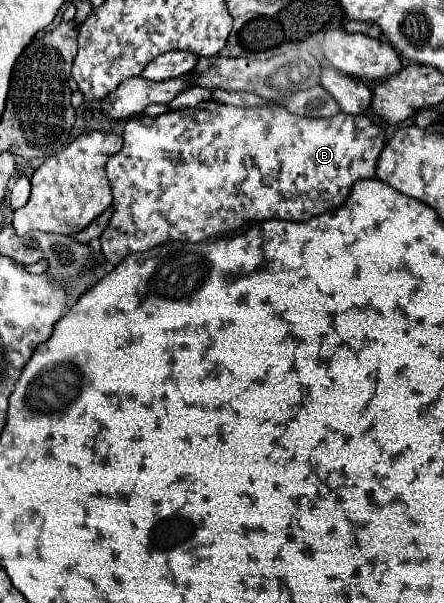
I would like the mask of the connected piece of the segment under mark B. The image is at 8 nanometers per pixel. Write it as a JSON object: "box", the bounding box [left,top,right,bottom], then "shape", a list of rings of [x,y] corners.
{"box":[99,100,385,266],"shape":[[[209,100],[209,102],[203,102],[195,108],[173,110],[173,112],[165,112],[161,116],[155,116],[155,118],[133,116],[125,124],[123,148],[119,152],[115,152],[107,162],[107,178],[109,178],[111,192],[113,192],[113,216],[99,238],[103,254],[111,266],[117,266],[127,254],[145,252],[145,250],[151,250],[159,244],[173,242],[173,240],[201,242],[211,236],[237,230],[245,222],[251,222],[251,220],[269,220],[269,218],[295,220],[295,222],[311,220],[313,216],[319,216],[323,212],[339,208],[347,200],[351,188],[357,180],[375,178],[375,164],[377,164],[379,152],[383,152],[383,148],[385,148],[385,130],[381,126],[373,124],[371,118],[365,114],[347,116],[345,112],[339,112],[331,118],[305,118],[305,116],[295,116],[295,114],[287,112],[287,108],[281,108],[281,104],[265,104],[265,106],[255,106],[255,108],[235,108],[235,106],[225,106],[225,104]]]}

